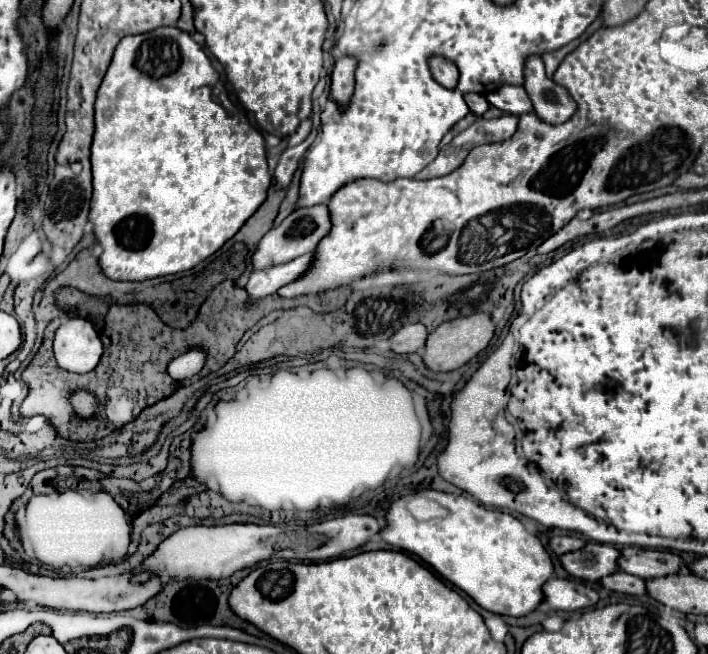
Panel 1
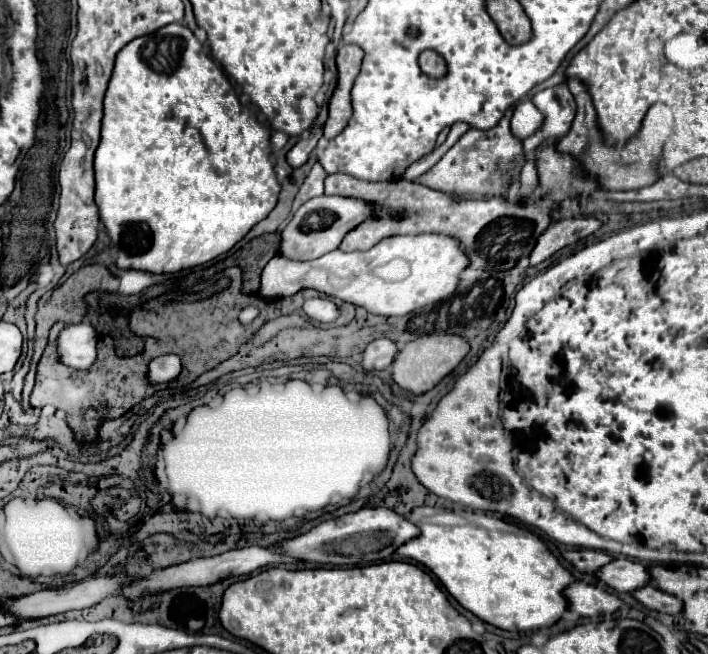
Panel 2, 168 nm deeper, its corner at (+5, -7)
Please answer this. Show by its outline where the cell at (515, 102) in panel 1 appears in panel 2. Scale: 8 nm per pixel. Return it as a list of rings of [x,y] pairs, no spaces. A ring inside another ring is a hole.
[[[524,101],[514,109],[510,119],[510,131],[516,139],[524,141],[526,137],[534,135],[544,125],[544,115],[532,101]]]

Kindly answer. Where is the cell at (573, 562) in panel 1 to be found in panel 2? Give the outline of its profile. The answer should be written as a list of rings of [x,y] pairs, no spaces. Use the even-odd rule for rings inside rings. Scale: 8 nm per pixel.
[[[626,557],[614,559],[614,563],[608,563],[608,567],[602,573],[598,573],[598,579],[620,593],[632,593],[640,587],[650,585],[652,581],[650,571],[644,563],[632,561]]]

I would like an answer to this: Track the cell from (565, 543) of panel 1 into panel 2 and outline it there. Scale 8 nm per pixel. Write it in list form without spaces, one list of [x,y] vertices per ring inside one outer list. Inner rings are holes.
[[[574,549],[564,553],[564,559],[568,559],[578,571],[582,573],[596,573],[604,565],[608,565],[614,557],[602,551],[592,551],[592,549]]]

